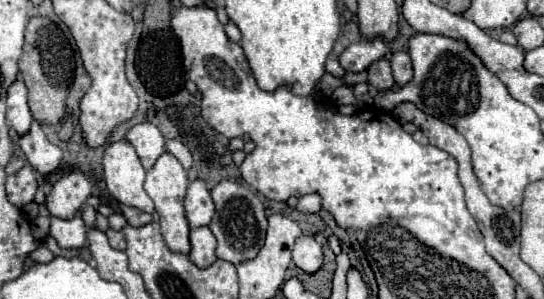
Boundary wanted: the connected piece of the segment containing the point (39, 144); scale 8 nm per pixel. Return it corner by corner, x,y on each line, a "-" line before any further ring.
33,120
33,128
29,130
29,136
21,136
21,148
29,160
29,164
41,174
41,176
47,176
51,172
55,172
59,166
63,166
63,150
53,146
41,124
37,124

